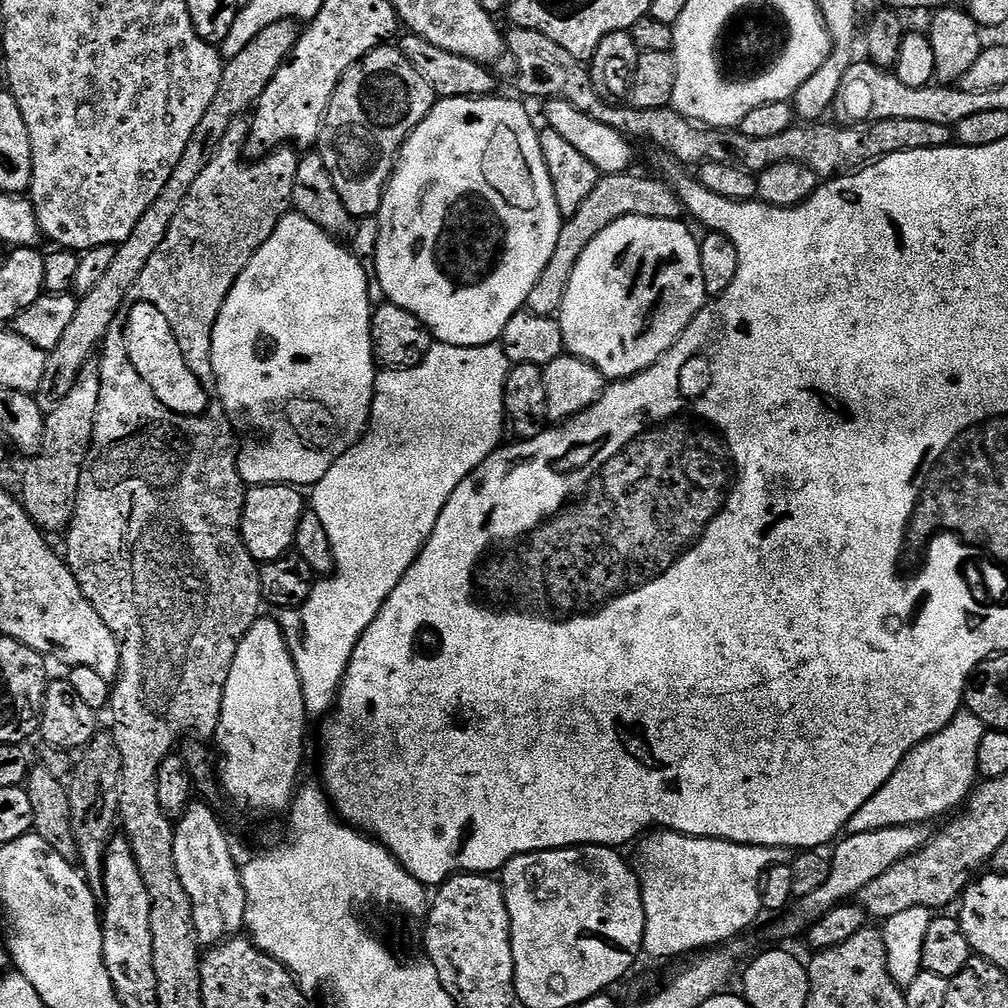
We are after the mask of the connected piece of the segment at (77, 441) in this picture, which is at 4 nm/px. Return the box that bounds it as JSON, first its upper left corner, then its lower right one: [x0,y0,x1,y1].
[22,362,100,534]

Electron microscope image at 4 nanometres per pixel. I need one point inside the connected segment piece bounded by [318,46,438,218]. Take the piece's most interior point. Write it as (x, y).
(381, 99)

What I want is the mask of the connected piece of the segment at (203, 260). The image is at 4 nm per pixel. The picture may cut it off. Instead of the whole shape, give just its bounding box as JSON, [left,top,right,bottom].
[128,119,300,390]

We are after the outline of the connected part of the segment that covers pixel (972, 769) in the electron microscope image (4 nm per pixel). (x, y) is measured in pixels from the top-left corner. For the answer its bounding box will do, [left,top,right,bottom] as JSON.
[847,710,986,834]

